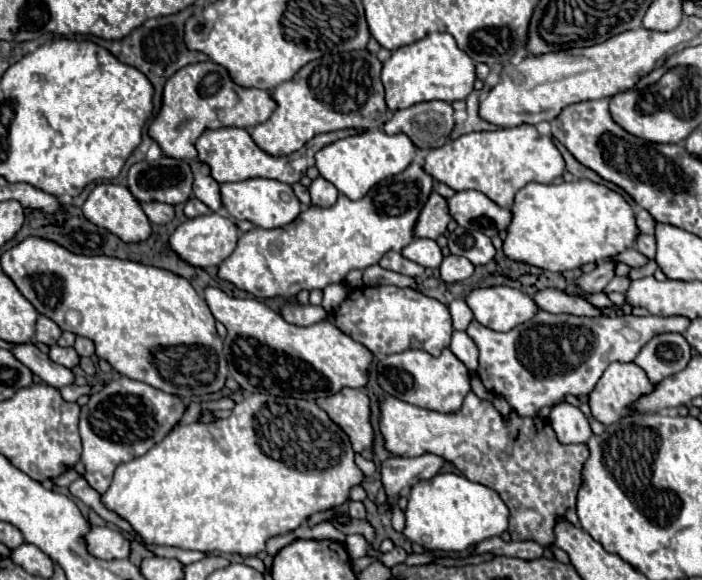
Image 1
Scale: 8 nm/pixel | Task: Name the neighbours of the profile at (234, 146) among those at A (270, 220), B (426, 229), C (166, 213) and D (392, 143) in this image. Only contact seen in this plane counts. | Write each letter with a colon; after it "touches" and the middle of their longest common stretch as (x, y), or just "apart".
A: touches (258, 177)
B: apart
C: apart
D: touches (333, 142)

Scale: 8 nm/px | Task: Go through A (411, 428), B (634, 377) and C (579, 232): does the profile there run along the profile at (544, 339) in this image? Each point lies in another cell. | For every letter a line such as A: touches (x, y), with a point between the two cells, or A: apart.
A: touches (522, 414)
B: touches (605, 371)
C: apart

